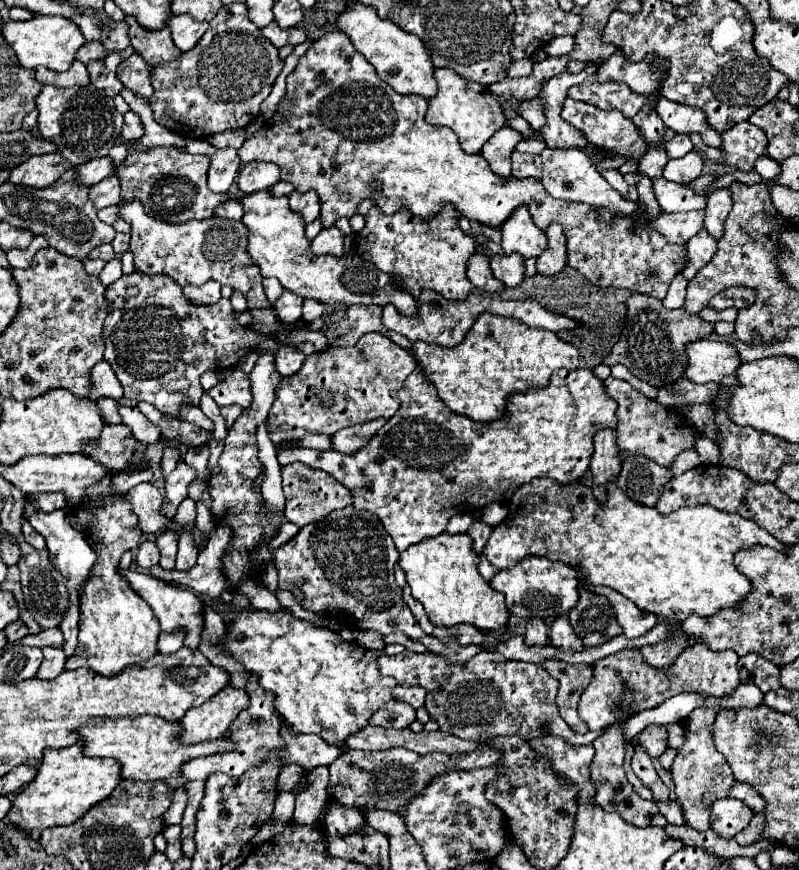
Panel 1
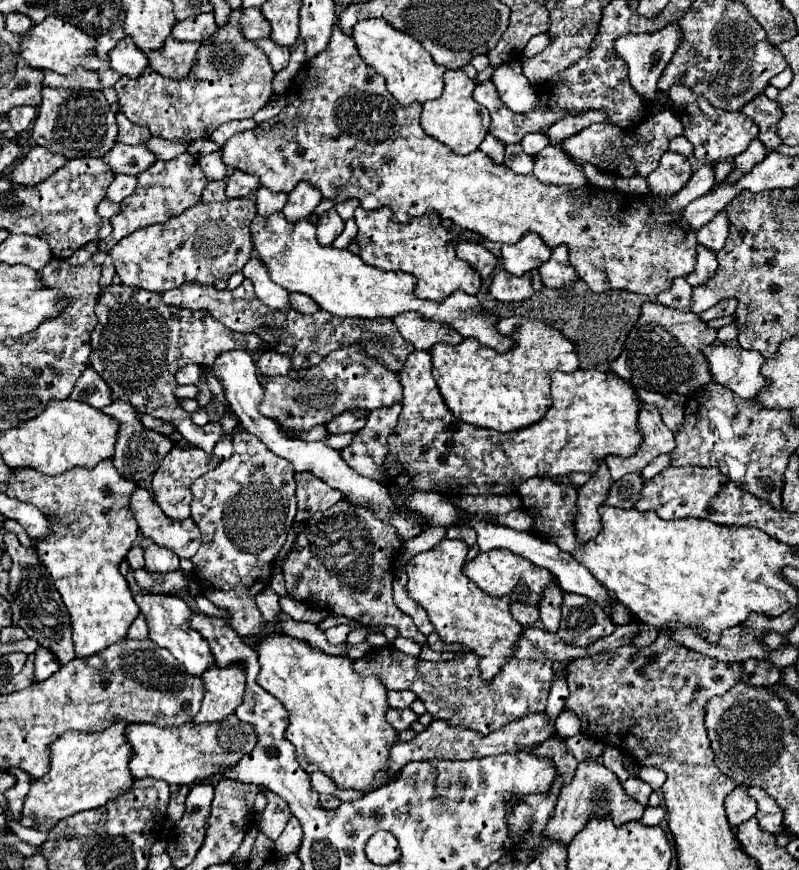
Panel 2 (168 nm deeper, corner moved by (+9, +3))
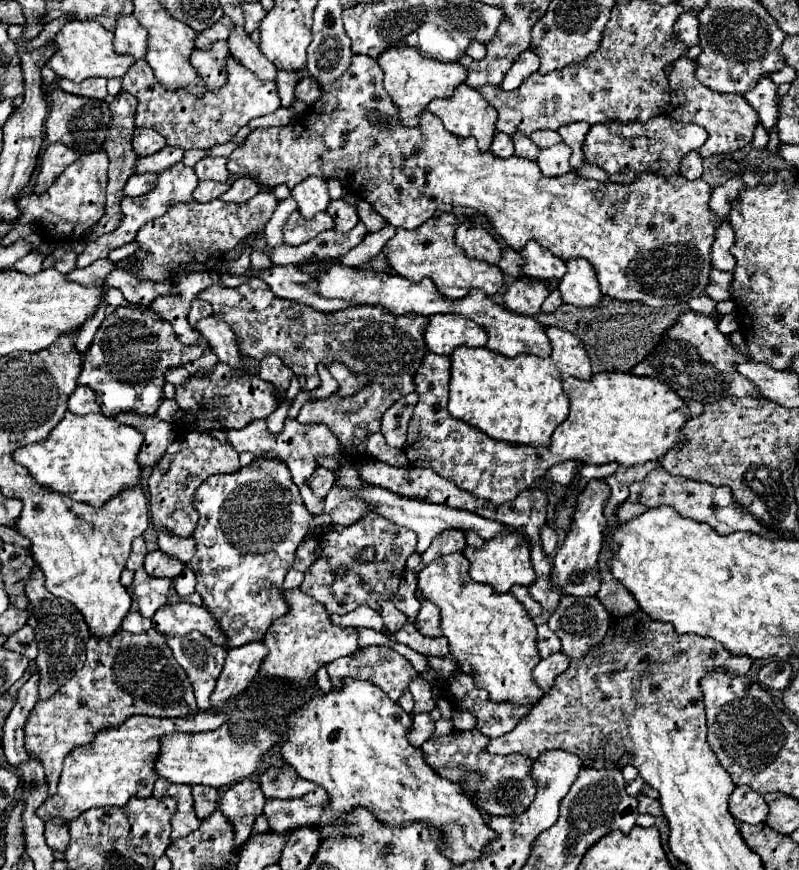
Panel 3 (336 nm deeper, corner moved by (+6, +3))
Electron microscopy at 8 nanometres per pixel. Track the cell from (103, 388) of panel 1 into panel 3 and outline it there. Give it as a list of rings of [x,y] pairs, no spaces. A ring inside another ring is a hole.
[[[79,386],[69,396],[69,410],[77,414],[91,414],[91,412],[101,412],[101,406],[97,404],[97,396],[89,386]]]

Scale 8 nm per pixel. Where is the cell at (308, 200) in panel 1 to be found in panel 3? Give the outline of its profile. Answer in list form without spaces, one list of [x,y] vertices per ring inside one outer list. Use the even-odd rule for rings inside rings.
[[[311,176],[297,184],[291,190],[291,198],[297,202],[299,212],[303,218],[313,218],[317,212],[325,210],[329,206],[329,194],[327,194],[327,182],[323,178]]]

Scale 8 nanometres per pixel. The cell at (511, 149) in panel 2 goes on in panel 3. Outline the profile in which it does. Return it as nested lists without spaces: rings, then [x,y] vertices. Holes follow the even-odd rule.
[[[511,136],[513,144],[515,144],[515,156],[519,158],[527,158],[527,160],[537,160],[539,158],[539,148],[535,148],[535,144],[527,138],[527,136]]]

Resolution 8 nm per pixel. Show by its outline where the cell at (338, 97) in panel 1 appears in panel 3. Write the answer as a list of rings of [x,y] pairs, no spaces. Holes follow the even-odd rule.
[[[355,54],[351,58],[351,64],[349,68],[329,86],[321,86],[321,98],[311,104],[301,116],[297,116],[297,122],[294,125],[284,126],[284,127],[269,127],[269,128],[258,128],[255,129],[243,140],[243,144],[239,144],[233,154],[229,156],[229,162],[227,162],[227,168],[231,174],[237,174],[237,176],[251,176],[255,178],[261,186],[265,188],[275,188],[279,184],[285,184],[289,190],[293,190],[299,182],[303,182],[305,178],[309,176],[321,176],[325,180],[329,178],[337,178],[341,184],[343,184],[343,190],[347,194],[353,194],[355,198],[359,200],[367,200],[375,212],[379,212],[391,226],[401,226],[401,228],[415,228],[423,222],[427,222],[433,212],[439,208],[439,204],[453,204],[453,206],[463,206],[463,208],[471,208],[479,214],[483,214],[491,226],[495,228],[495,232],[505,240],[507,246],[519,250],[523,248],[523,244],[527,244],[529,240],[537,240],[543,248],[551,250],[557,258],[585,258],[595,274],[597,274],[597,280],[599,280],[599,286],[601,286],[601,292],[611,296],[611,298],[617,298],[617,300],[629,300],[629,302],[643,302],[647,306],[671,306],[671,304],[679,304],[679,302],[687,302],[689,298],[695,298],[703,292],[703,288],[707,286],[707,272],[711,268],[711,258],[709,258],[709,248],[715,240],[715,228],[721,224],[721,220],[711,214],[711,210],[707,208],[709,204],[709,196],[711,196],[711,188],[705,180],[697,178],[697,180],[687,180],[685,176],[681,176],[679,172],[671,174],[671,176],[663,176],[663,174],[657,174],[657,172],[645,172],[643,176],[639,176],[639,180],[631,182],[631,184],[613,184],[613,182],[595,182],[595,180],[589,180],[589,178],[583,178],[579,174],[573,174],[569,172],[567,176],[557,176],[557,178],[547,178],[541,174],[539,166],[531,160],[523,160],[523,158],[517,158],[517,156],[511,156],[511,158],[499,158],[499,156],[493,156],[491,152],[479,152],[477,148],[477,140],[473,138],[459,138],[459,136],[453,136],[451,132],[447,132],[441,124],[441,120],[437,116],[433,116],[429,110],[423,110],[419,114],[419,126],[415,128],[407,128],[401,124],[399,120],[399,108],[395,106],[395,102],[391,100],[391,96],[387,94],[387,90],[383,88],[383,70],[379,68],[377,60],[371,58],[371,56],[363,56],[363,54]]]

